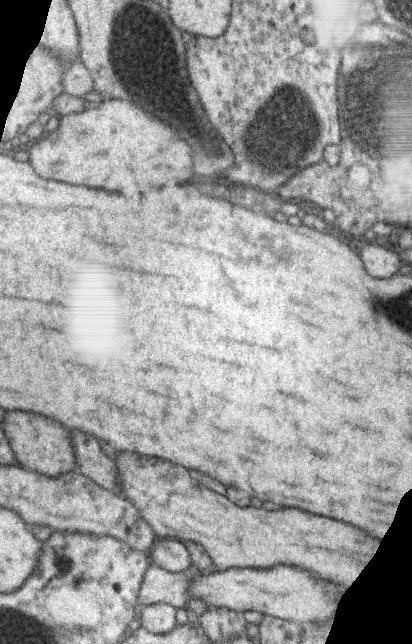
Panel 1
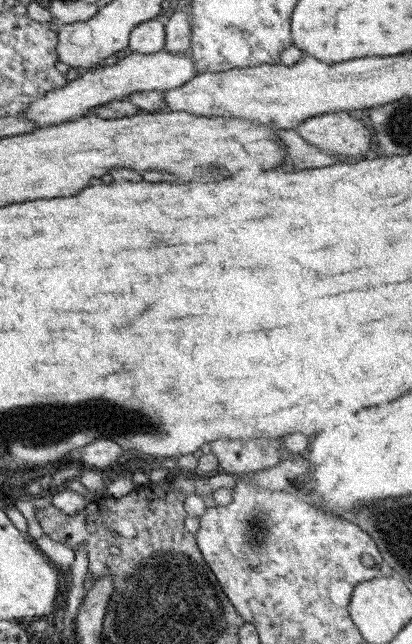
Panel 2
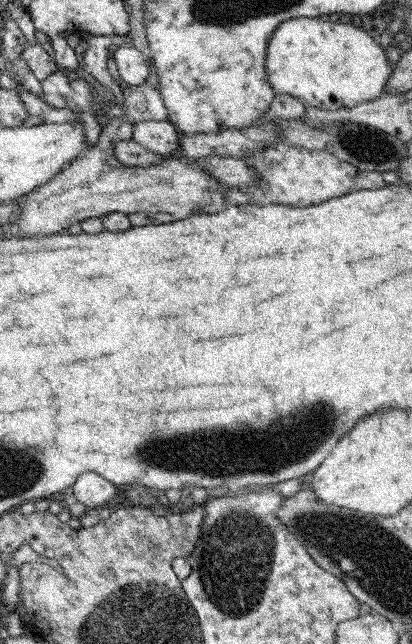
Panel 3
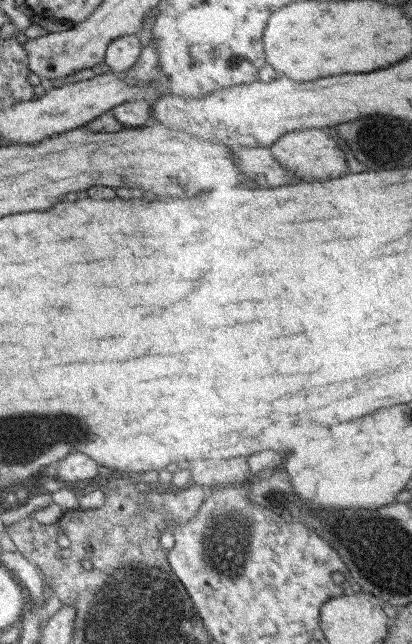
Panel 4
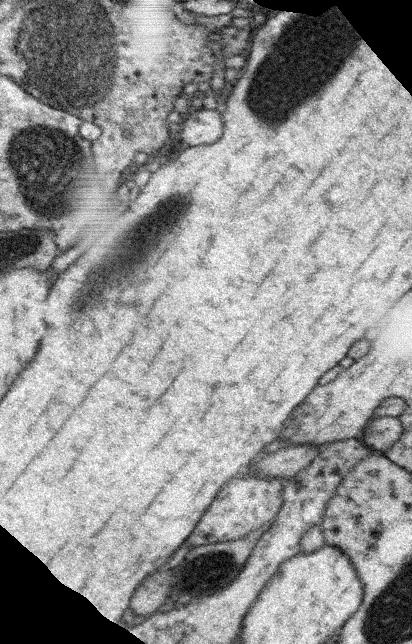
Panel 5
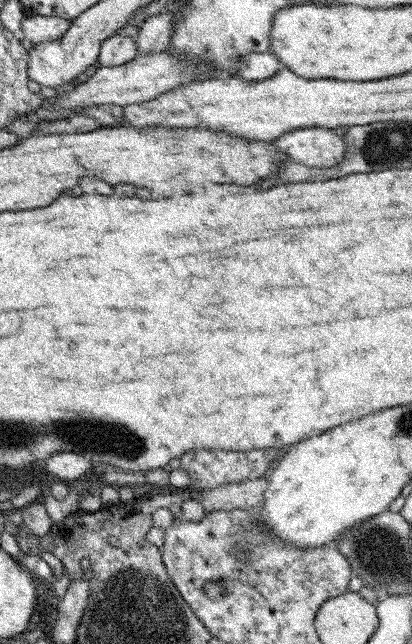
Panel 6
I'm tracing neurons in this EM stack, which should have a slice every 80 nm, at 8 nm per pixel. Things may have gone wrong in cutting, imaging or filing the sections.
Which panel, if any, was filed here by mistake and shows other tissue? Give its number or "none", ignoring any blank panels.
none

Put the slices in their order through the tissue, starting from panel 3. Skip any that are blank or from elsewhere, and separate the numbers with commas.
3, 5, 1, 4, 2, 6

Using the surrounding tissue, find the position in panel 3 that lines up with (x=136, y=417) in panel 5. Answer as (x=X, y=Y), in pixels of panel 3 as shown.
(x=330, y=317)

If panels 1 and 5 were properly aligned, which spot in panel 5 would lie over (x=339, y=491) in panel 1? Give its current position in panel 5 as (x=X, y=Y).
(x=400, y=257)

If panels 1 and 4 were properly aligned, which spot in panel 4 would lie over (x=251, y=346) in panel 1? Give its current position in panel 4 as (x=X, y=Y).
(x=159, y=336)

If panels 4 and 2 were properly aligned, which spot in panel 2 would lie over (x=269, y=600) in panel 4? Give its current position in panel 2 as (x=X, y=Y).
(x=297, y=584)

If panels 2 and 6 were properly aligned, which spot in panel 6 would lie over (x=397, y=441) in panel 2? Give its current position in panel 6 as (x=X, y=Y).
(x=371, y=457)

